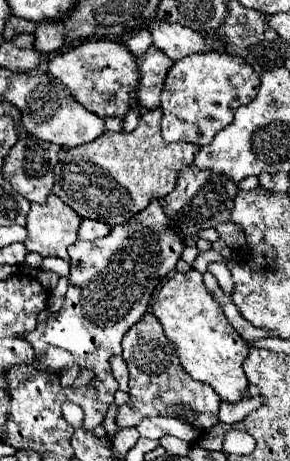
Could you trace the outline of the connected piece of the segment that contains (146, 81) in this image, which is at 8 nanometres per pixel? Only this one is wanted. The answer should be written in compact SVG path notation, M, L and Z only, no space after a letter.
M156 47L150 49L150 53L138 57L140 65L140 101L146 109L156 109L160 105L160 93L164 89L164 79L170 71L170 65L174 65L168 55Z

